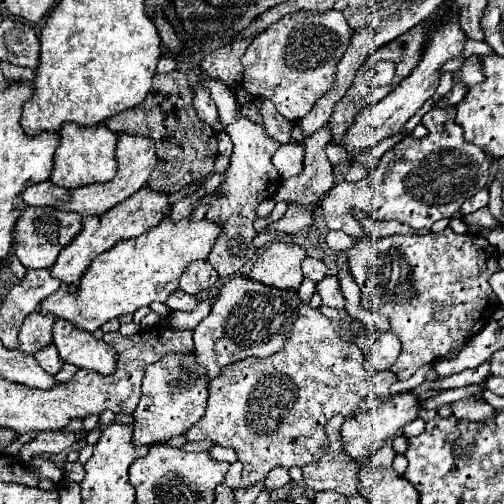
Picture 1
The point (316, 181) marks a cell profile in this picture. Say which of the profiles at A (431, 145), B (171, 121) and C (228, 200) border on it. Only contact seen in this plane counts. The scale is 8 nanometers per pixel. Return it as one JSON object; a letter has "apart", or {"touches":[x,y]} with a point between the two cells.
{"A":{"touches":[325,194]},"B":"apart","C":{"touches":[277,188]}}

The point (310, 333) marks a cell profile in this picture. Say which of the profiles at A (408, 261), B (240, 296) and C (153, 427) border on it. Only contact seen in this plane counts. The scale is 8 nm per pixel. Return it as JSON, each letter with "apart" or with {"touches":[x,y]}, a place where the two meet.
{"A":{"touches":[395,374]},"B":{"touches":[264,357]},"C":{"touches":[204,411]}}

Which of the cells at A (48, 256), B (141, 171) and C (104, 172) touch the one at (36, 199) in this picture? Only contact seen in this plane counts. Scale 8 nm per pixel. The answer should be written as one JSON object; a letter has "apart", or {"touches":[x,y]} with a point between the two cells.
{"A":{"touches":[41,205]},"B":{"touches":[66,201]},"C":{"touches":[58,185]}}

